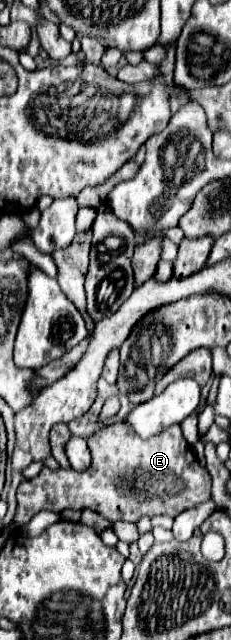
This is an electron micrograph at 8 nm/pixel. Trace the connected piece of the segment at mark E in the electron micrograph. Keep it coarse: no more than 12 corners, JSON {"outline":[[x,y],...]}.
{"outline":[[125,422],[89,436],[89,470],[43,468],[17,490],[39,510],[109,522],[211,500],[179,424],[141,440]]}

